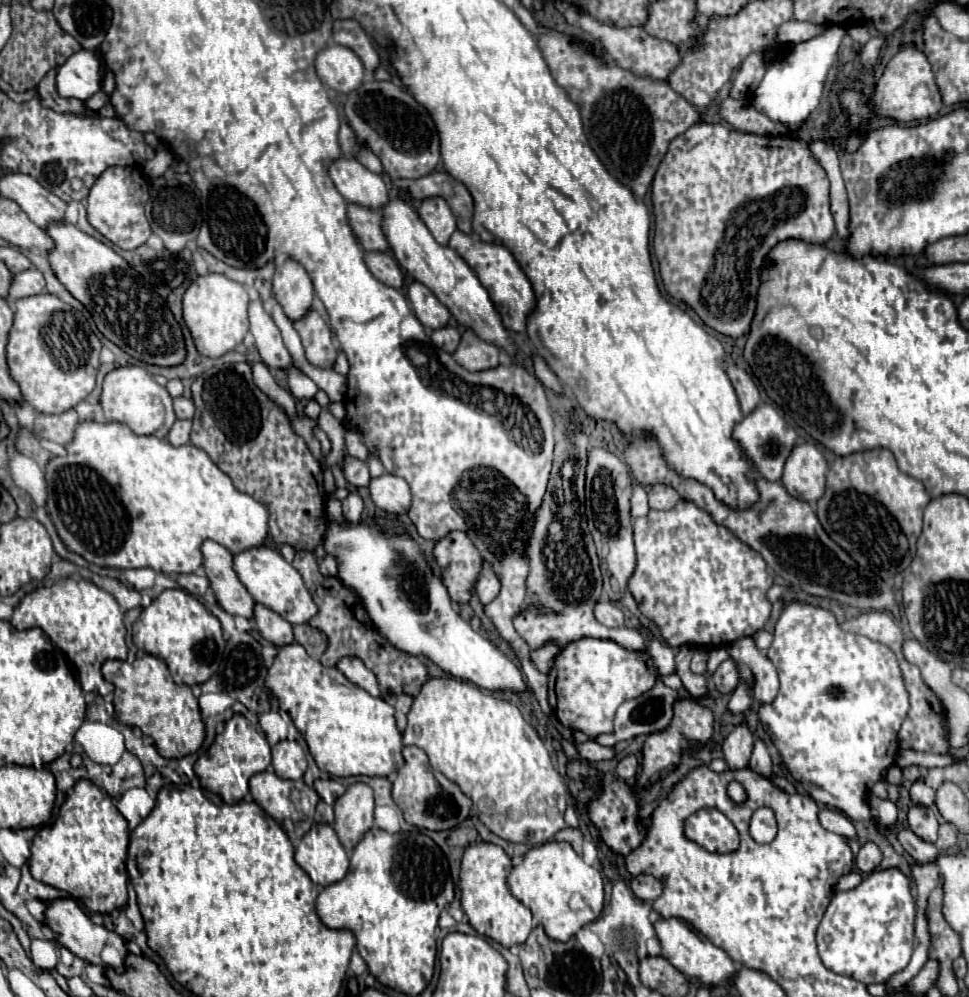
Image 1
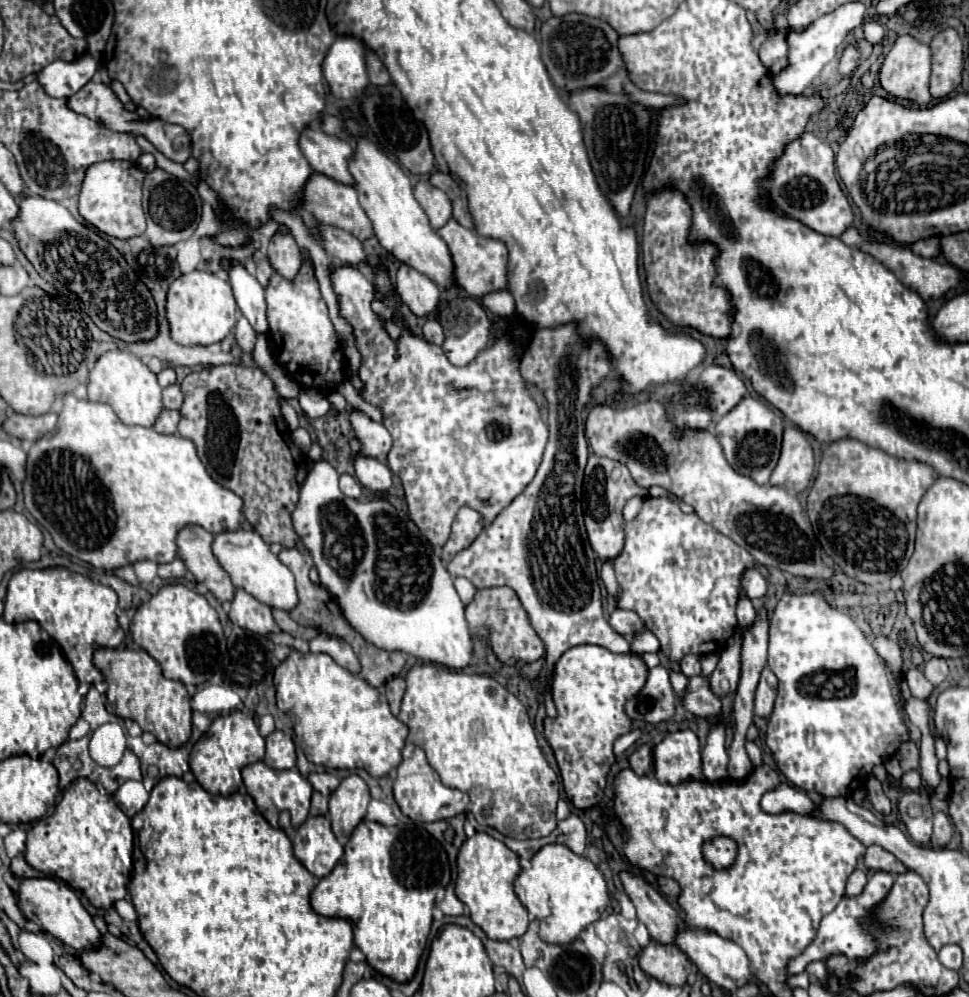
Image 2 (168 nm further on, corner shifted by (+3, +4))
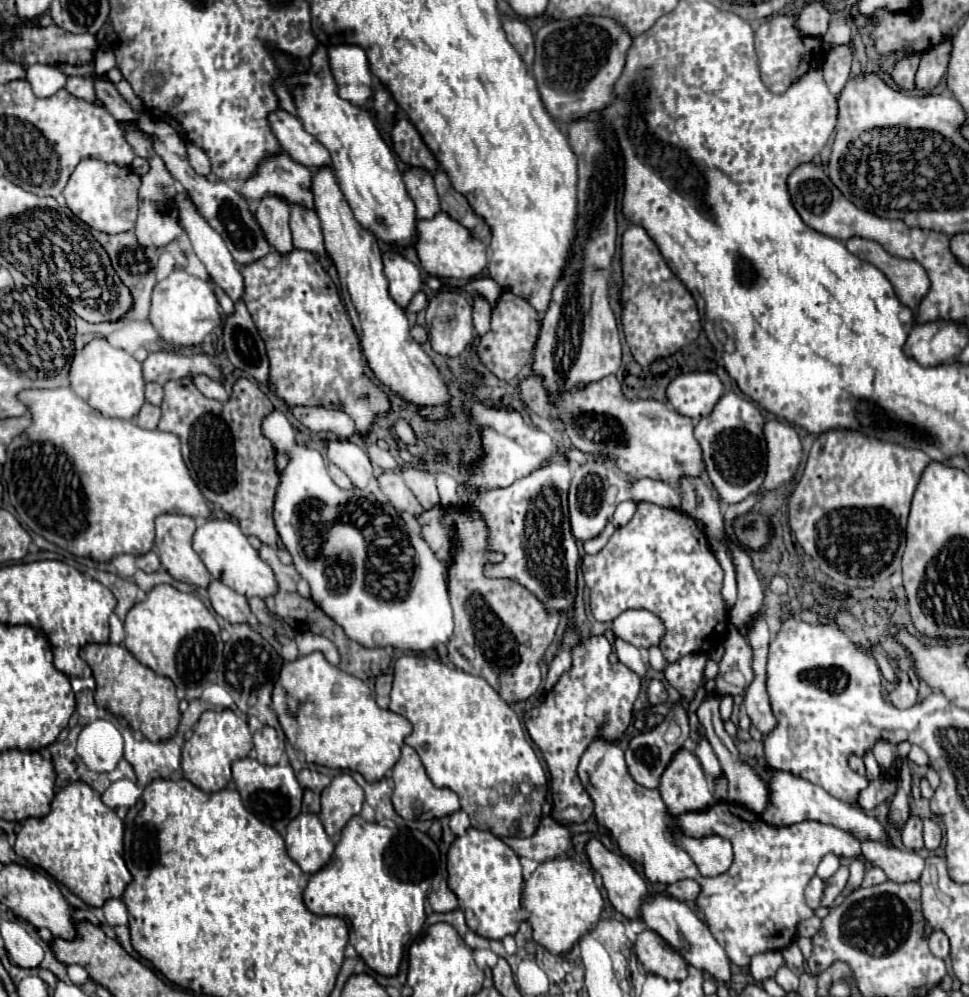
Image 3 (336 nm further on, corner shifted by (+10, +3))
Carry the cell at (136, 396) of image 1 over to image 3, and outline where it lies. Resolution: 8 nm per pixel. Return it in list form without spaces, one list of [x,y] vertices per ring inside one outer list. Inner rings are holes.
[[[105,338],[91,340],[81,352],[75,354],[69,378],[73,392],[87,400],[87,404],[91,404],[103,416],[133,420],[145,404],[145,380],[141,364],[125,350],[113,348]]]

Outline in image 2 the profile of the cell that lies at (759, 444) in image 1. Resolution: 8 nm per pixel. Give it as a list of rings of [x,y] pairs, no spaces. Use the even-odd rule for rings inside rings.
[[[746,397],[734,411],[728,411],[724,417],[718,419],[714,425],[714,435],[718,437],[726,461],[734,471],[740,475],[752,477],[758,485],[766,485],[776,463],[780,457],[780,445],[782,445],[782,419],[760,399]]]

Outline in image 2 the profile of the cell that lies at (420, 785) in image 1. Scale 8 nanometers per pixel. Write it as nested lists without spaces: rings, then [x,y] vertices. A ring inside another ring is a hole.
[[[406,743],[404,751],[402,751],[402,763],[398,765],[398,777],[394,781],[394,799],[400,807],[400,811],[414,821],[450,819],[458,813],[464,813],[468,807],[468,795],[464,791],[442,785],[438,773],[426,761],[424,751],[412,743]]]

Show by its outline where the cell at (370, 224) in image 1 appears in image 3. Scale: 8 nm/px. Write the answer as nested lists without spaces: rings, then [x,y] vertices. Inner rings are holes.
[[[283,154],[275,156],[275,160],[267,160],[267,164],[259,168],[259,176],[255,176],[255,180],[245,180],[241,184],[241,194],[249,202],[259,202],[265,196],[279,196],[289,206],[299,204],[307,210],[315,210],[311,184],[313,170]]]

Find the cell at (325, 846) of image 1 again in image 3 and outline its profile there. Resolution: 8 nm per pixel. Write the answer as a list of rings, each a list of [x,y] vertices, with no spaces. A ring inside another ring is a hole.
[[[299,814],[287,826],[287,854],[307,874],[319,872],[335,850],[333,840],[327,836],[317,814]]]

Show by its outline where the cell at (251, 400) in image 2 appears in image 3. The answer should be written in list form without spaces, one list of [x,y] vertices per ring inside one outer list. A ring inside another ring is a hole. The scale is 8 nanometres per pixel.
[[[191,378],[169,380],[163,390],[165,390],[165,398],[161,404],[163,420],[159,422],[159,430],[179,436],[185,464],[187,464],[193,480],[199,484],[203,496],[207,496],[207,500],[211,504],[221,506],[229,516],[233,516],[239,522],[241,532],[245,536],[257,536],[263,544],[277,550],[279,534],[277,534],[277,528],[273,522],[273,502],[275,502],[277,486],[281,482],[281,472],[277,470],[277,464],[275,464],[275,448],[273,448],[271,440],[265,438],[261,432],[261,424],[263,424],[265,416],[273,412],[271,398],[265,392],[261,392],[257,382],[251,382],[247,378],[235,380],[227,402],[205,398],[197,390],[197,386],[193,384]]]

